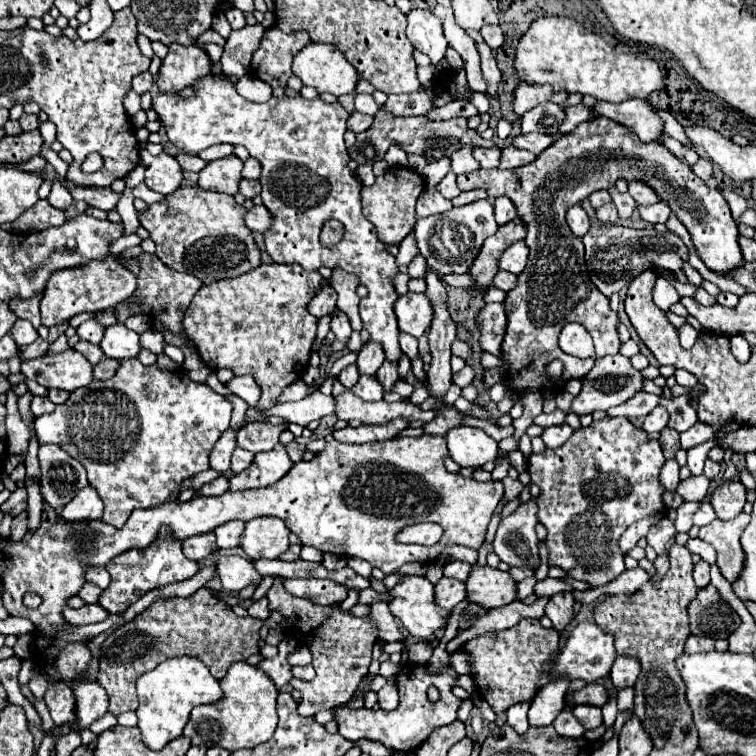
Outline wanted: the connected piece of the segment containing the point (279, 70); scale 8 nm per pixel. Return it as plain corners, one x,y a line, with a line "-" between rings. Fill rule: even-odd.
278,26
268,28
252,58
254,76
272,88
286,86
288,78
292,76
292,70
290,70
292,58
308,42
310,42
310,36
306,36
306,32
286,34

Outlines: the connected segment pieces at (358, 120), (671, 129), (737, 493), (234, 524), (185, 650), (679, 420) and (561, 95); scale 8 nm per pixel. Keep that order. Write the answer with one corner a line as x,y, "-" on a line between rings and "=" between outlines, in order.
354,112
350,114
348,118
348,130
352,130
354,134
360,134
360,132
366,132
366,128
370,128
374,118
366,116
366,114
360,114
360,112
=
658,110
658,114
662,116
662,122
664,122
664,128
666,128
666,132
672,136
672,138
676,138
678,142
682,142
684,146
688,146
688,138
686,138
686,134
684,134
684,128
682,128
682,124
674,118
674,116
670,116
668,112
662,112
662,110
=
728,480
712,492
710,504
720,520
732,520
746,504
746,488
738,480
=
232,520
232,522
228,522
228,524
218,526
218,528
214,530
216,540
218,540
218,548
222,548
222,550
236,548
242,532
244,532
244,522
242,522
242,520
=
200,588
186,598
158,598
132,622
126,622
120,630
114,630
102,644
98,682
110,696
108,710
114,716
136,710
136,680
168,658
190,656
202,660
210,668
210,674
220,680
232,662
258,654
258,630
262,624
262,620
252,616
236,616
220,598
220,592
212,588
=
663,394
660,395
660,405
666,406
666,410
670,412
670,422
668,426
684,432
690,426
696,424
696,410
690,404
688,396
678,396
678,398
667,399
=
520,82
518,88
514,90
514,98
512,98
514,114
522,116
528,110
532,110
534,106
550,102
550,100
562,106
564,100
566,100
566,96
568,96
566,92
554,92
550,86
530,86
530,84

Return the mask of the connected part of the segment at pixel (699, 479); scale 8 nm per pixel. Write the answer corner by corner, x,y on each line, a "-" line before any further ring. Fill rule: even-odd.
690,476
678,484
678,494
682,496
682,502
700,502
706,498
708,486
710,480
706,480
706,476

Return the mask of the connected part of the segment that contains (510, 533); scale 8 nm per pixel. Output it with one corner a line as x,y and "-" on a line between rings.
530,500
524,506
516,508
514,514
504,518
498,526
494,538
494,552
502,562
516,568
534,570
538,564
538,538
534,532
536,504

